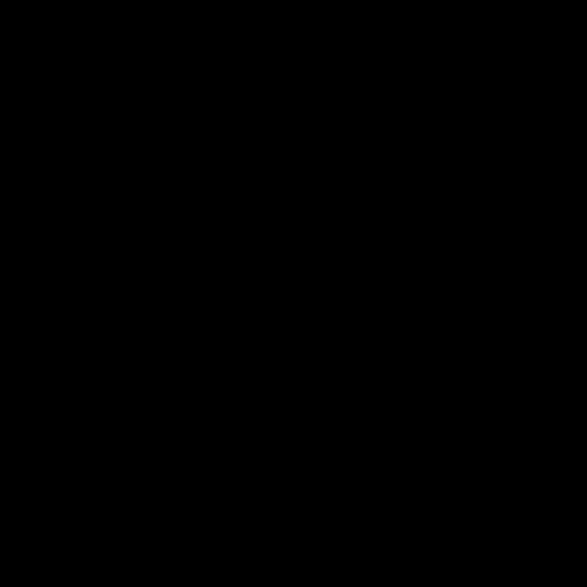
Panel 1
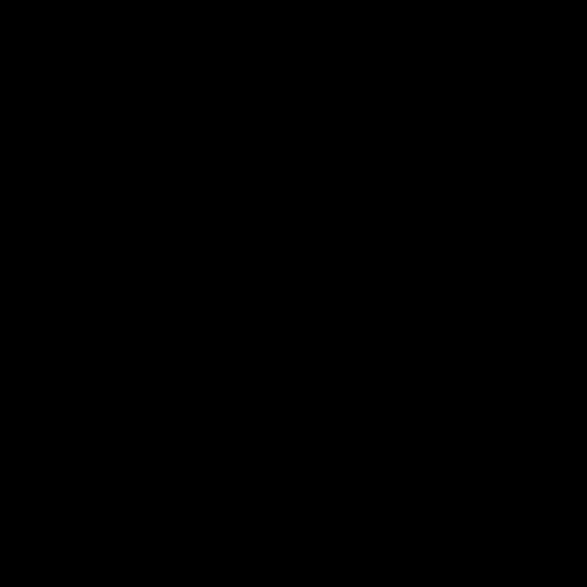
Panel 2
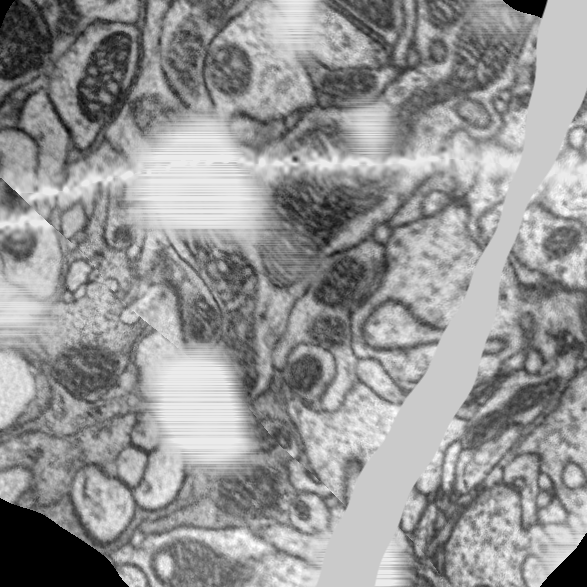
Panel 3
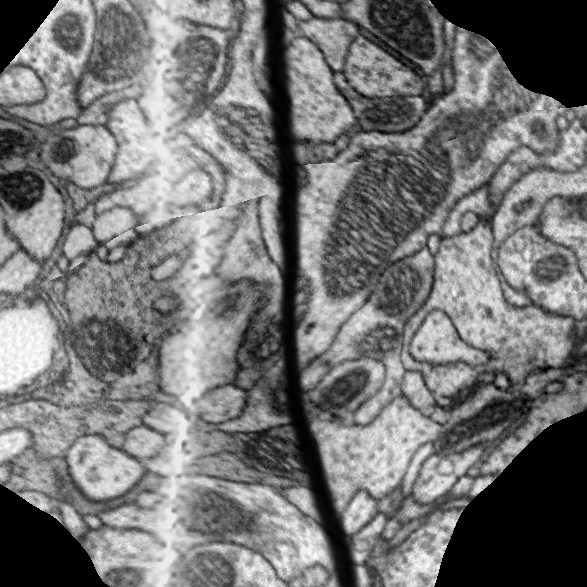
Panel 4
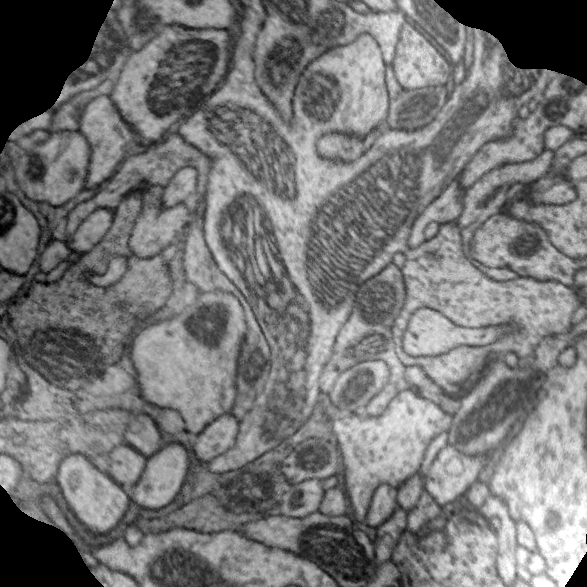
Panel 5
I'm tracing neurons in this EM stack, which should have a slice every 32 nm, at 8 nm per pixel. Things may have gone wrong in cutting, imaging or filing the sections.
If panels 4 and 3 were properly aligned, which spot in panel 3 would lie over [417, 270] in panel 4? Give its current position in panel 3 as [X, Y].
[360, 259]

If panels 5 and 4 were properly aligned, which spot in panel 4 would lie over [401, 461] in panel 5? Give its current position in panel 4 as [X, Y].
[386, 468]

